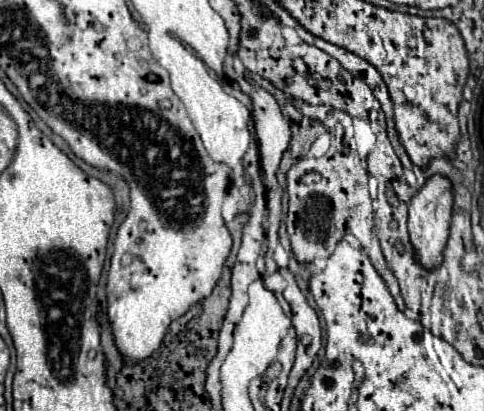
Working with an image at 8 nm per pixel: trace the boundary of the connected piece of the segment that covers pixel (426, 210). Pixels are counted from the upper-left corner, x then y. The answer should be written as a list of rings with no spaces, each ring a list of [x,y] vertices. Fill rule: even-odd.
[[[434,174],[426,180],[426,184],[414,194],[410,200],[410,216],[408,216],[408,232],[412,238],[412,246],[418,252],[418,260],[422,266],[432,268],[442,262],[442,250],[448,240],[450,232],[450,220],[452,220],[452,208],[454,208],[454,192],[452,192],[452,182],[442,176]]]

